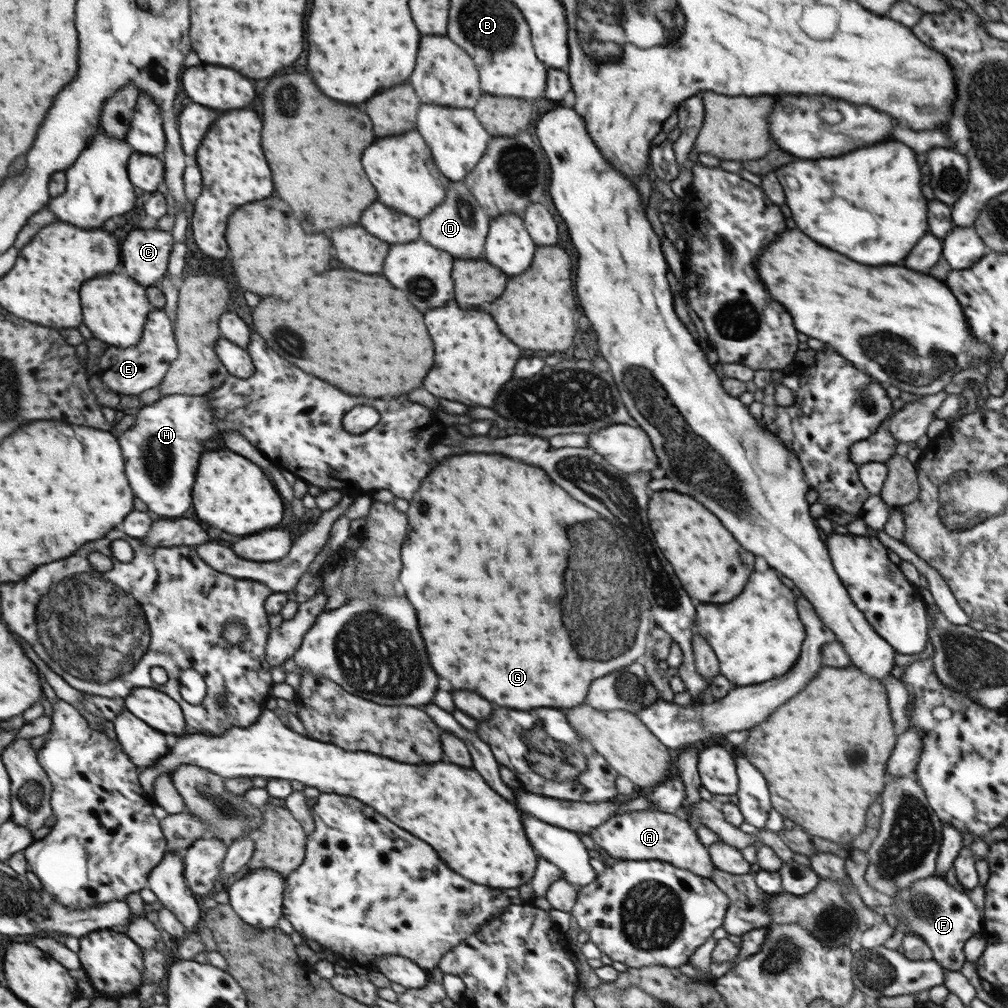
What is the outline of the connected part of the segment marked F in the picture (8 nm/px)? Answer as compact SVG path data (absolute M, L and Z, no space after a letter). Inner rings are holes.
M929 875L927 878L913 881L907 888L898 888L891 896L895 905L885 908L887 912L897 912L901 918L909 922L909 930L920 936L930 948L932 960L942 968L958 971L963 958L963 944L968 938L981 934L981 912L975 910L975 906L969 902L969 898L963 894L961 888L945 888L943 876Z

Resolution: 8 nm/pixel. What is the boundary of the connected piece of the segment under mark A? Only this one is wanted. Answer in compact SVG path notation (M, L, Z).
M654 808L625 812L603 821L587 835L592 838L596 849L605 850L605 854L616 860L658 860L688 870L695 876L712 878L714 866L708 850L699 842L695 829L689 828L679 814L665 814Z

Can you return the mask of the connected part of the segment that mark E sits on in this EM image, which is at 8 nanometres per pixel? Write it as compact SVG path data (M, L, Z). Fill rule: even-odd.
M157 310L149 314L149 322L145 326L145 342L142 340L139 345L131 348L109 346L99 358L99 374L111 390L123 395L140 395L160 386L179 354L175 324L165 314L165 310Z

